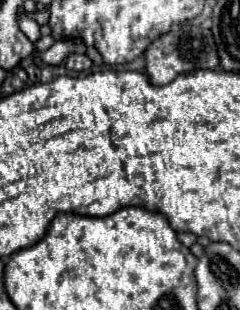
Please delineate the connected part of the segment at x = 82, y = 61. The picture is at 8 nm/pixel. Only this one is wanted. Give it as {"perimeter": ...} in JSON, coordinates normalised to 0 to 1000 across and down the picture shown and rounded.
{"perimeter":[[[288,174],[279,194],[271,194],[271,213],[279,213],[288,226],[346,232],[346,226],[371,226],[371,219],[379,219],[379,194],[371,194],[354,174]]]}

